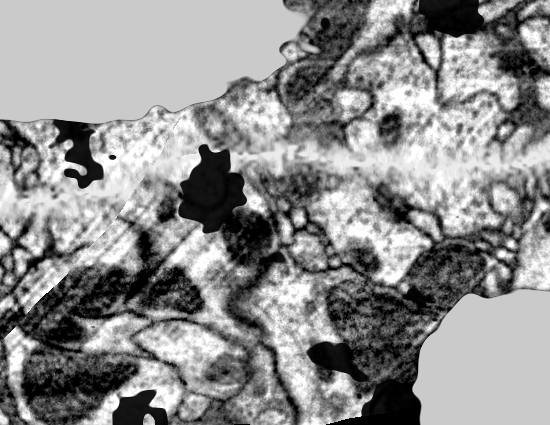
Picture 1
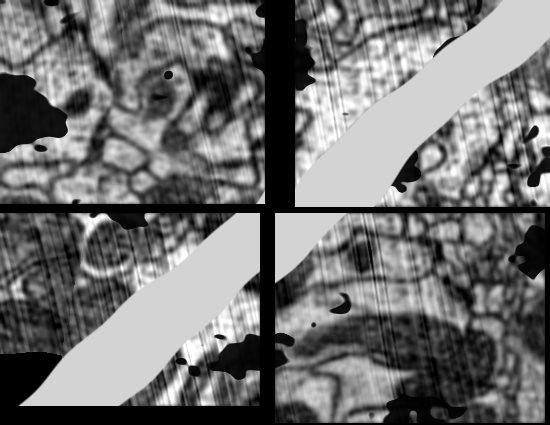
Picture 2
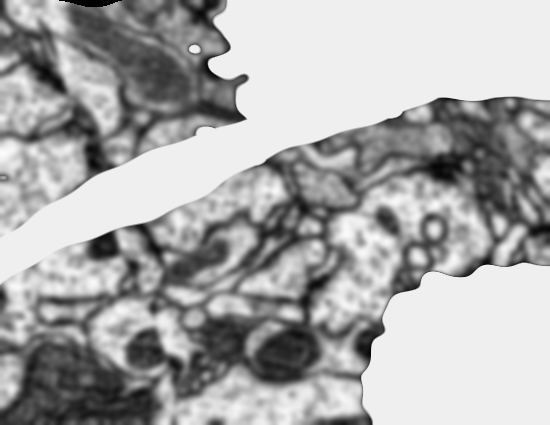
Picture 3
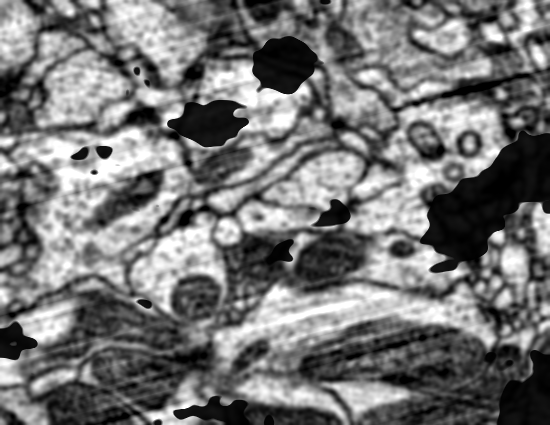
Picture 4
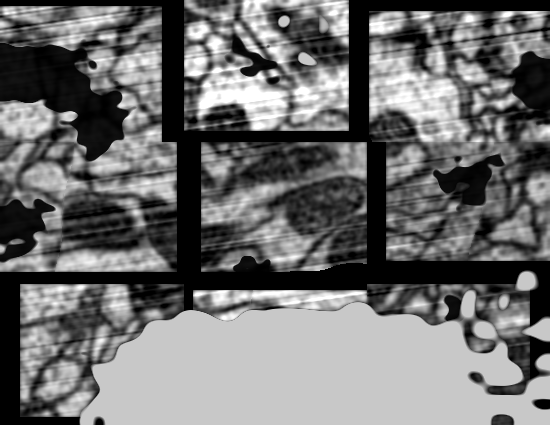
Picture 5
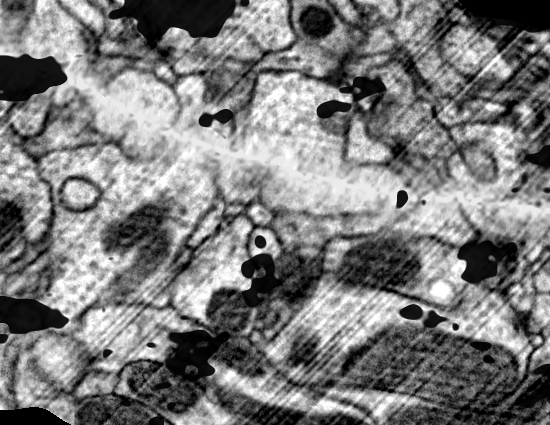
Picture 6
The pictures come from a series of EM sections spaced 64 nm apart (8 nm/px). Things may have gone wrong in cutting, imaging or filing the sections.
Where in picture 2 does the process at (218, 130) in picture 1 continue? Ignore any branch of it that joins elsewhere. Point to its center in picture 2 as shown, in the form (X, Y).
(259, 128)

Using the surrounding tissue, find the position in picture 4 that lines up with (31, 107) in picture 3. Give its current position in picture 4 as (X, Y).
(97, 93)

